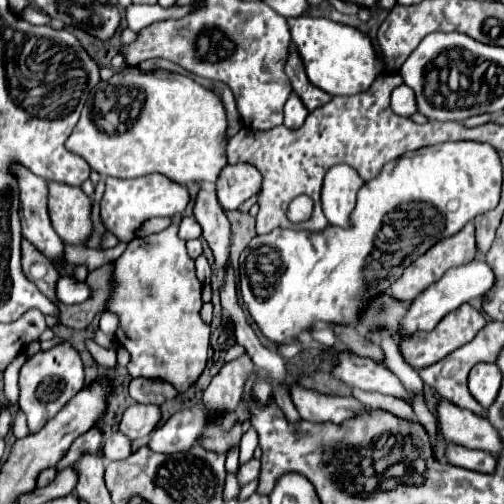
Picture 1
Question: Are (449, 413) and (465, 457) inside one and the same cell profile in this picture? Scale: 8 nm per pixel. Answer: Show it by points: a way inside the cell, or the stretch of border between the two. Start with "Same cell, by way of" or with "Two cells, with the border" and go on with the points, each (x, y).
Two cells, with the border (450, 443), (454, 442), (455, 444), (460, 444), (462, 447), (482, 451), (489, 451), (491, 452), (491, 454), (493, 454), (494, 457), (496, 457)

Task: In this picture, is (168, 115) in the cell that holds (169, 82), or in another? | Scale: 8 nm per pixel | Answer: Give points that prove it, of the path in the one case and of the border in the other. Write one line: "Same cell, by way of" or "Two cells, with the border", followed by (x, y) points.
Same cell, by way of (162, 99)

